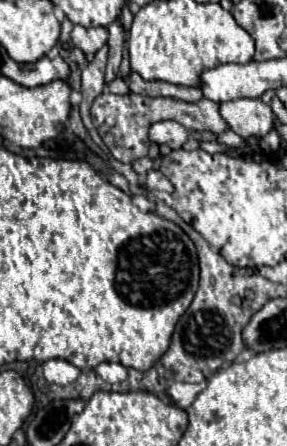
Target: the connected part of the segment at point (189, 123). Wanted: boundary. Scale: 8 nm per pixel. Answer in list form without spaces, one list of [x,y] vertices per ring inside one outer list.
[[[104,92],[92,102],[90,114],[92,114],[94,126],[98,128],[102,142],[108,146],[112,156],[126,164],[134,162],[138,158],[144,158],[148,154],[148,128],[154,122],[176,120],[186,130],[210,130],[216,134],[228,130],[226,122],[222,122],[222,116],[218,114],[218,104],[210,102],[208,98],[200,98],[198,102],[184,102],[184,100],[162,98],[162,96],[150,98],[150,96],[142,96],[142,94],[134,94],[134,92],[124,94],[124,96]]]

